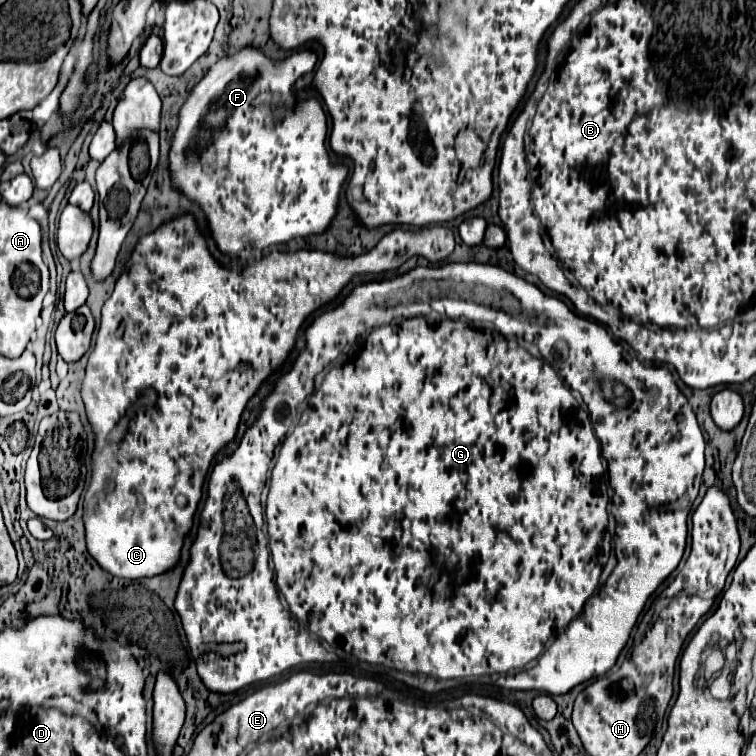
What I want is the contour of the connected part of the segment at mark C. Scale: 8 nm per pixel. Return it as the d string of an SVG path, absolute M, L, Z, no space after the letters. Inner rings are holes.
M179 214L167 222L163 222L157 230L145 234L139 238L139 242L135 244L131 258L125 264L125 268L117 284L113 294L109 296L109 300L105 302L103 310L101 310L101 328L99 328L99 336L97 336L97 344L95 350L89 356L87 362L87 372L85 372L85 380L81 386L81 398L85 402L85 412L87 412L87 420L93 428L95 434L95 452L93 452L93 472L91 472L91 484L89 490L85 494L85 542L87 542L87 550L89 554L97 560L97 564L107 570L109 574L117 576L117 578L129 578L129 580L137 580L137 578L151 578L151 576L159 576L165 570L171 570L173 566L179 564L181 560L181 550L183 550L183 542L185 536L191 532L193 528L193 516L197 512L197 506L201 502L203 496L203 484L205 484L205 476L209 472L209 466L213 462L213 458L223 452L235 438L237 438L237 428L241 422L241 414L247 406L247 402L257 394L257 390L261 388L263 380L269 378L271 374L275 374L285 360L291 356L297 338L299 338L299 330L303 326L303 322L321 306L329 304L331 300L335 300L341 290L357 276L363 274L385 274L391 270L397 270L403 262L409 260L409 256L421 254L425 256L431 264L443 262L447 260L447 256L451 256L455 248L455 238L453 232L445 226L431 226L431 228L421 228L415 232L409 230L393 230L387 236L383 236L379 240L379 244L359 256L339 256L333 252L323 252L323 250L297 250L297 252L273 252L261 260L253 260L247 268L239 270L239 268L225 268L221 266L213 254L209 252L207 240L203 236L203 232L199 230L199 224L195 220L193 214Z

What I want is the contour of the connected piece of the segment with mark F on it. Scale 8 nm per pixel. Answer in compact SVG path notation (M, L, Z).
M245 48L211 66L179 110L179 128L169 152L173 186L203 206L211 234L225 254L241 254L245 248L261 250L291 238L321 234L335 216L347 168L331 164L327 158L325 112L317 100L305 100L297 106L285 104L295 102L293 84L311 72L315 62L317 56L309 50L293 52L283 62L271 62L261 50Z

